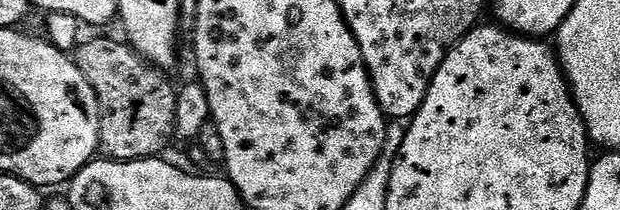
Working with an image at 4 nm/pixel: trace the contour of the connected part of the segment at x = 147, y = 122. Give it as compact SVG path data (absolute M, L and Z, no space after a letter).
M90 39L86 42L83 40L75 46L72 58L96 93L100 117L98 142L101 156L122 162L155 158L164 153L164 147L174 135L177 90L170 85L159 68L147 63L129 44L122 43L110 39Z

